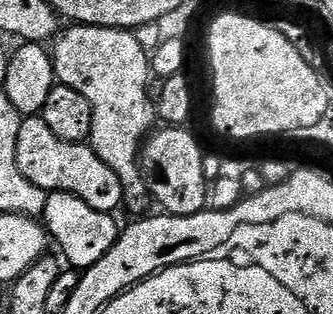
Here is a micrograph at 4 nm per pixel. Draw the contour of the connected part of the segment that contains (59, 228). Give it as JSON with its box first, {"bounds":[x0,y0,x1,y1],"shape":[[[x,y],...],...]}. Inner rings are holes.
{"bounds":[40,192,120,270],"shape":[[[67,192],[49,193],[40,217],[49,239],[54,244],[58,243],[57,251],[61,259],[75,270],[87,270],[96,266],[100,258],[104,258],[108,250],[112,250],[112,246],[118,241],[120,235],[120,224],[117,224],[114,219],[111,213],[92,210],[92,206],[84,202],[84,198],[76,198],[76,194]]]}

